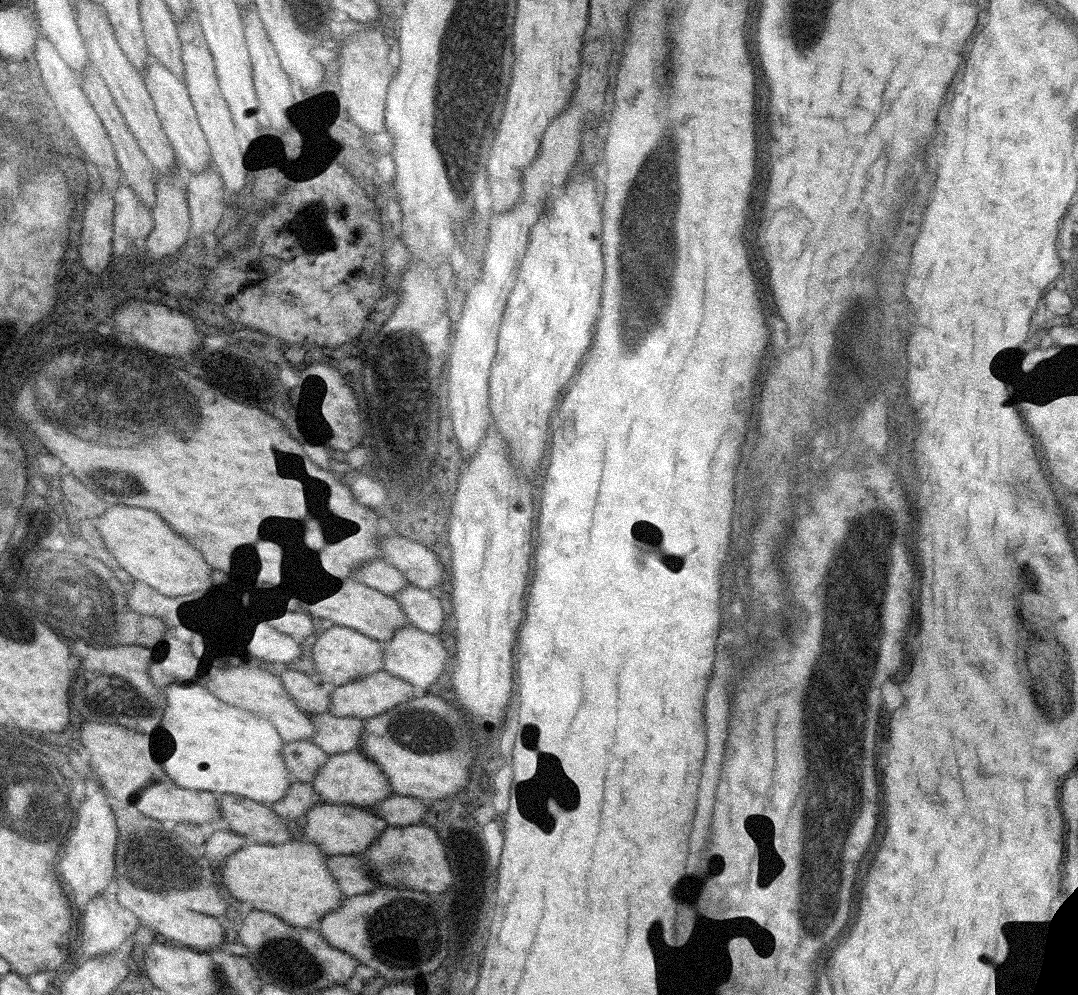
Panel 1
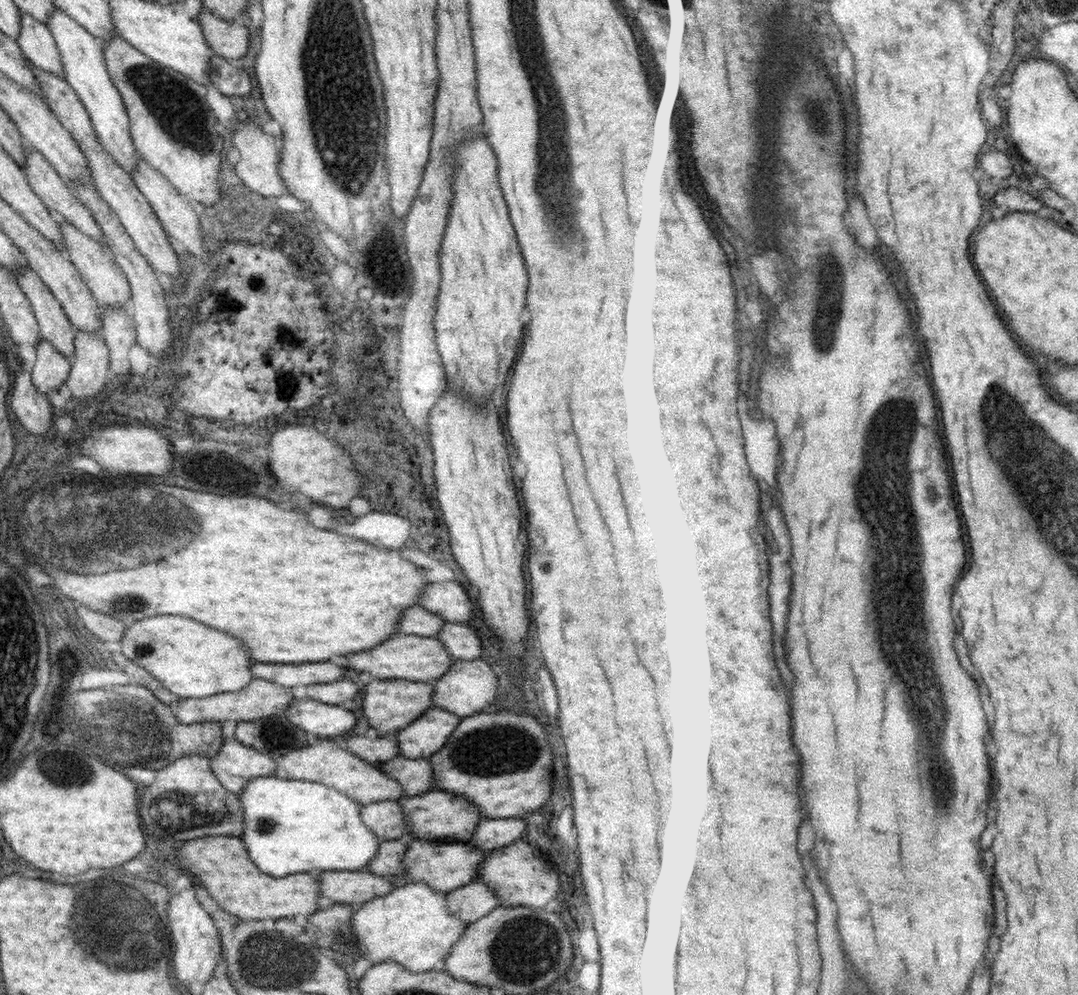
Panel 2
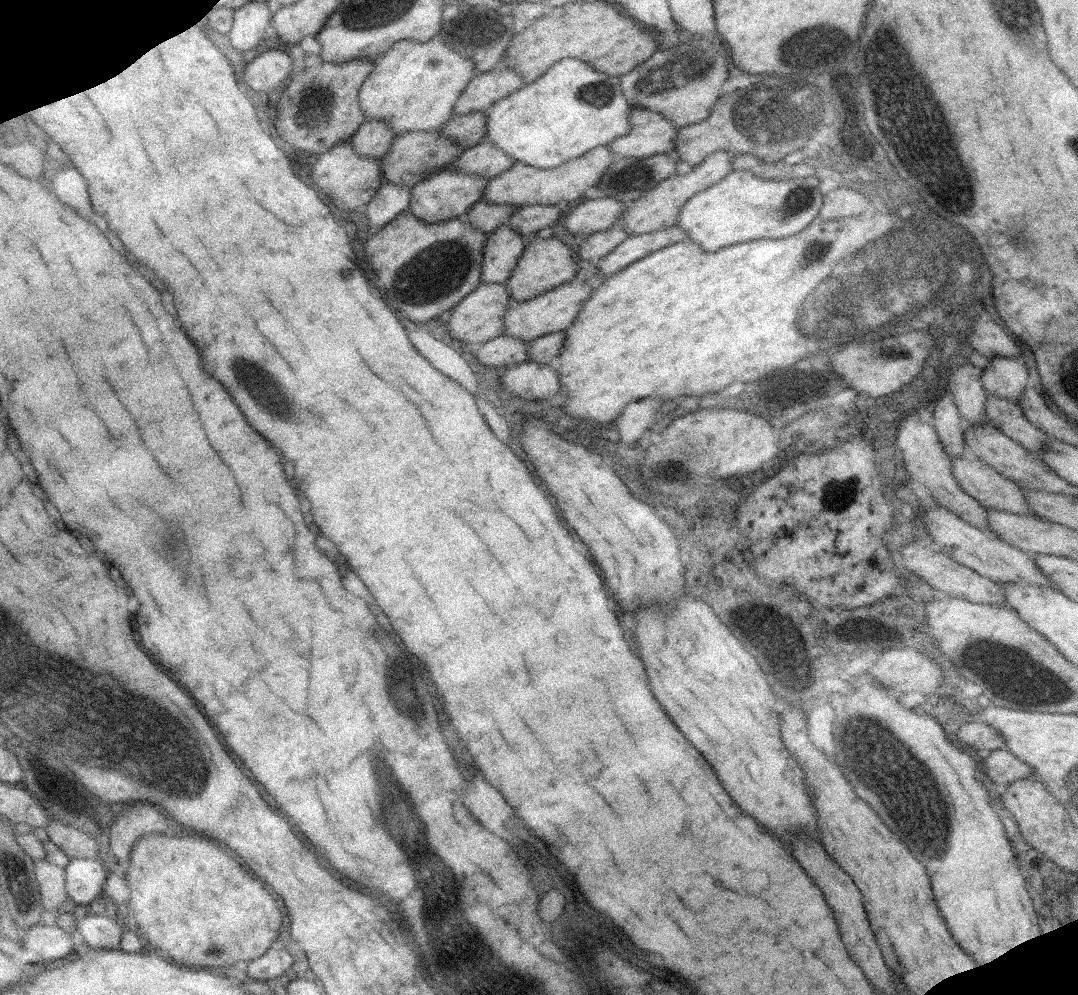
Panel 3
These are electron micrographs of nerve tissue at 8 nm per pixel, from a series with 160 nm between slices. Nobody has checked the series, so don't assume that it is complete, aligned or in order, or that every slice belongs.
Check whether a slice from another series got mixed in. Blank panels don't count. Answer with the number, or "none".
none

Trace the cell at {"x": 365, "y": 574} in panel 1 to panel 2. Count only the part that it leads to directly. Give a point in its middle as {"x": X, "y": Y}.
{"x": 418, "y": 621}

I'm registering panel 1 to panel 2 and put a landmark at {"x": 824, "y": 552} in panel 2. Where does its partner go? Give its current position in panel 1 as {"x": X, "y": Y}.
{"x": 782, "y": 626}

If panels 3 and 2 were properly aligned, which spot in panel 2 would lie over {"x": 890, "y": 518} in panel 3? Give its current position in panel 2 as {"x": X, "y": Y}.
{"x": 219, "y": 318}

